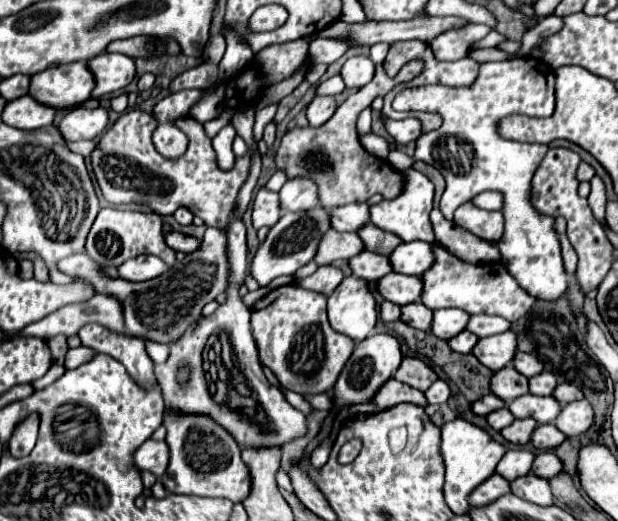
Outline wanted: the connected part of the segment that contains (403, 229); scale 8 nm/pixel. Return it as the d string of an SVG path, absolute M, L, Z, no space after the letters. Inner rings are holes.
M408 169L404 171L406 175L406 189L400 197L392 199L392 201L386 201L382 199L378 205L372 205L370 207L370 221L388 231L388 233L394 233L398 235L402 241L426 241L426 243L432 243L434 241L434 233L432 233L432 227L430 227L430 211L432 211L432 197L434 197L434 185L418 171L414 169Z

